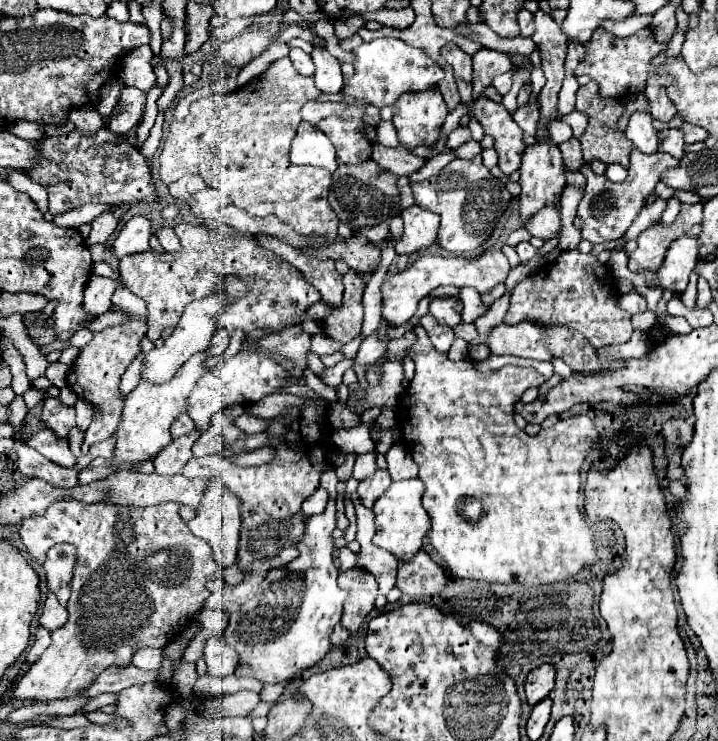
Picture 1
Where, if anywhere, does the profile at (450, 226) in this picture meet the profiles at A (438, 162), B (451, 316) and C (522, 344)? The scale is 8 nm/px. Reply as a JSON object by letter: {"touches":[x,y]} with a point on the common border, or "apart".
{"A":{"touches":[435,175]},"B":"apart","C":"apart"}

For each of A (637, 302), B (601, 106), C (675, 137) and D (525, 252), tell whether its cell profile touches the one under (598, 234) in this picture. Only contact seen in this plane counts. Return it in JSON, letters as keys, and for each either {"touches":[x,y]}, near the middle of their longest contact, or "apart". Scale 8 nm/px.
{"A":"apart","B":{"touches":[629,157]},"C":{"touches":[670,154]},"D":"apart"}

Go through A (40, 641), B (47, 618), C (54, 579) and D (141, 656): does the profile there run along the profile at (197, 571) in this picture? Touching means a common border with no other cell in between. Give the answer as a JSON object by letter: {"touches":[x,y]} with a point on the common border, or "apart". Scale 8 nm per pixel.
{"A":{"touches":[44,650]},"B":{"touches":[65,622]},"C":{"touches":[74,565]},"D":{"touches":[145,647]}}

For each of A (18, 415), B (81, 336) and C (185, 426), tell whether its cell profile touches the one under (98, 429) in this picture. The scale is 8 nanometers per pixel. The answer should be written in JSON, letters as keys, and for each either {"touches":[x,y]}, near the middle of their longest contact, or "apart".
{"A":"apart","B":{"touches":[88,341]},"C":"apart"}

